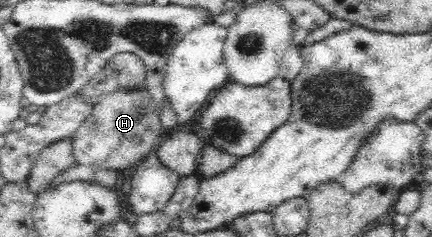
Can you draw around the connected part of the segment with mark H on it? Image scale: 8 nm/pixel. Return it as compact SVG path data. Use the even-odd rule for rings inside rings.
M148 89L132 92L115 92L105 96L100 103L93 107L91 114L85 119L85 122L75 131L73 135L74 160L77 164L86 166L98 165L99 167L121 172L134 165L137 161L145 158L158 147L158 144L165 136L161 129L160 109L152 102Z

